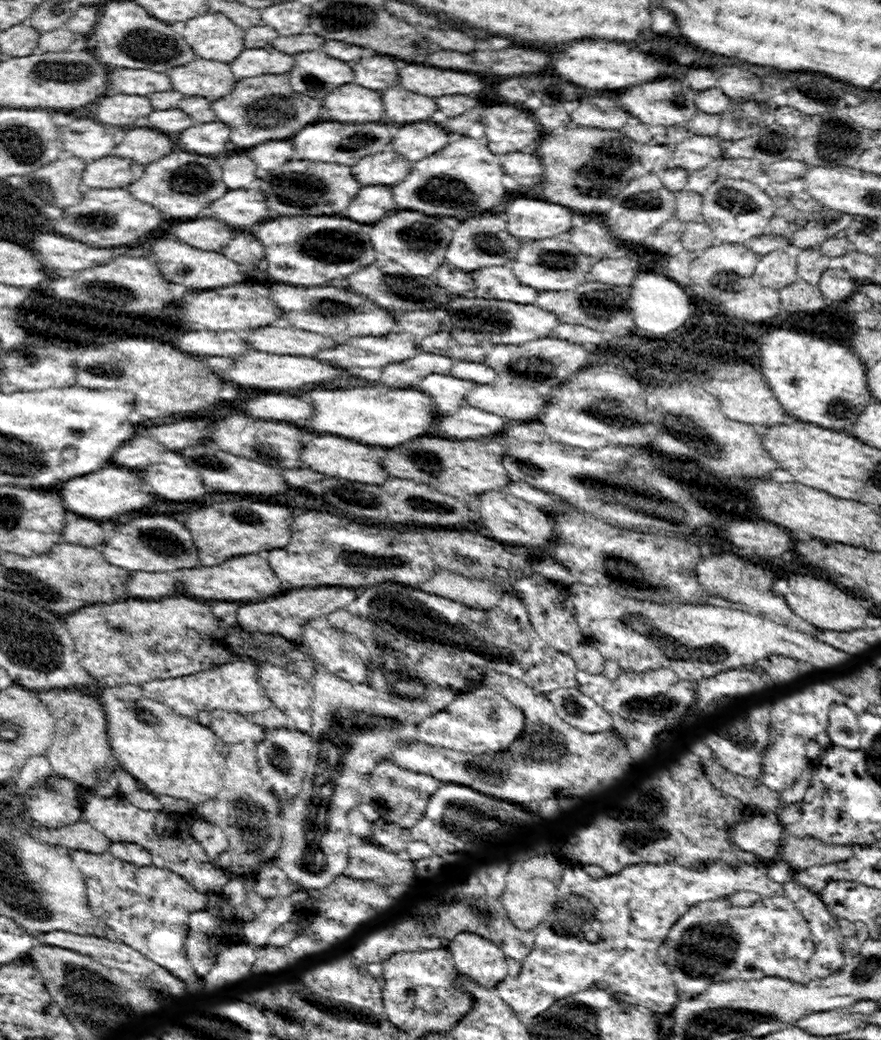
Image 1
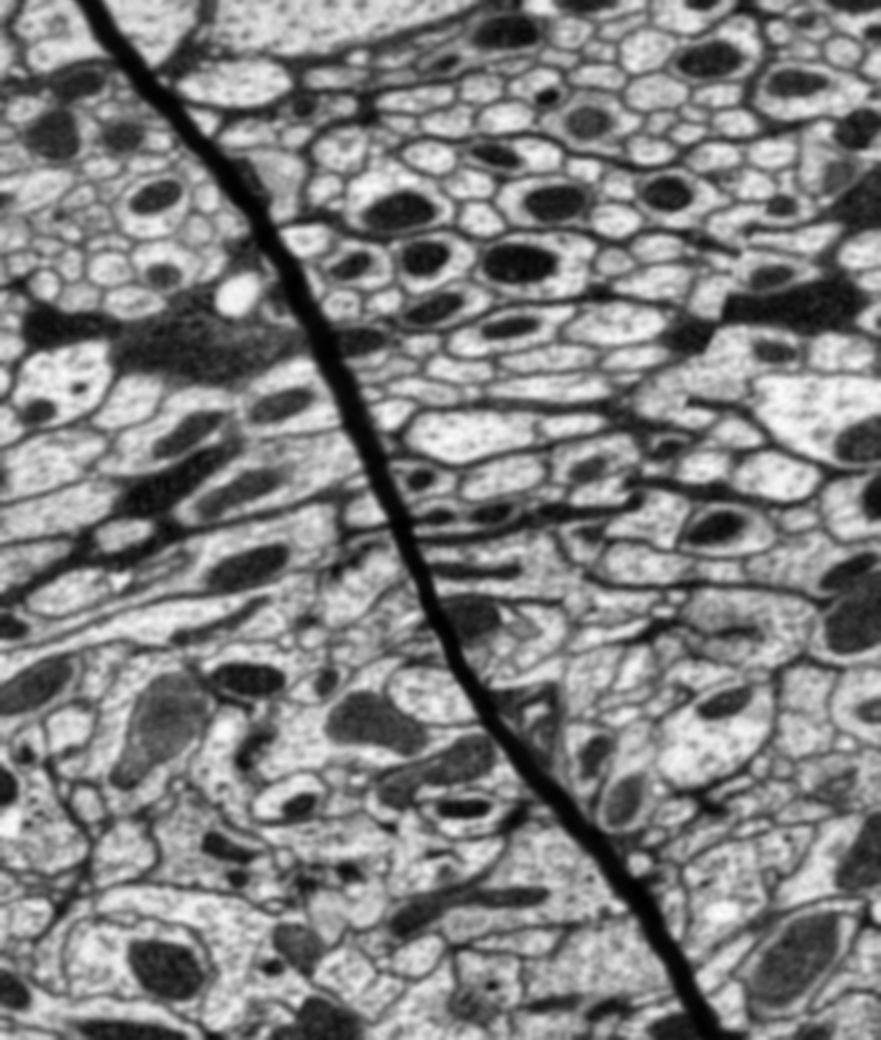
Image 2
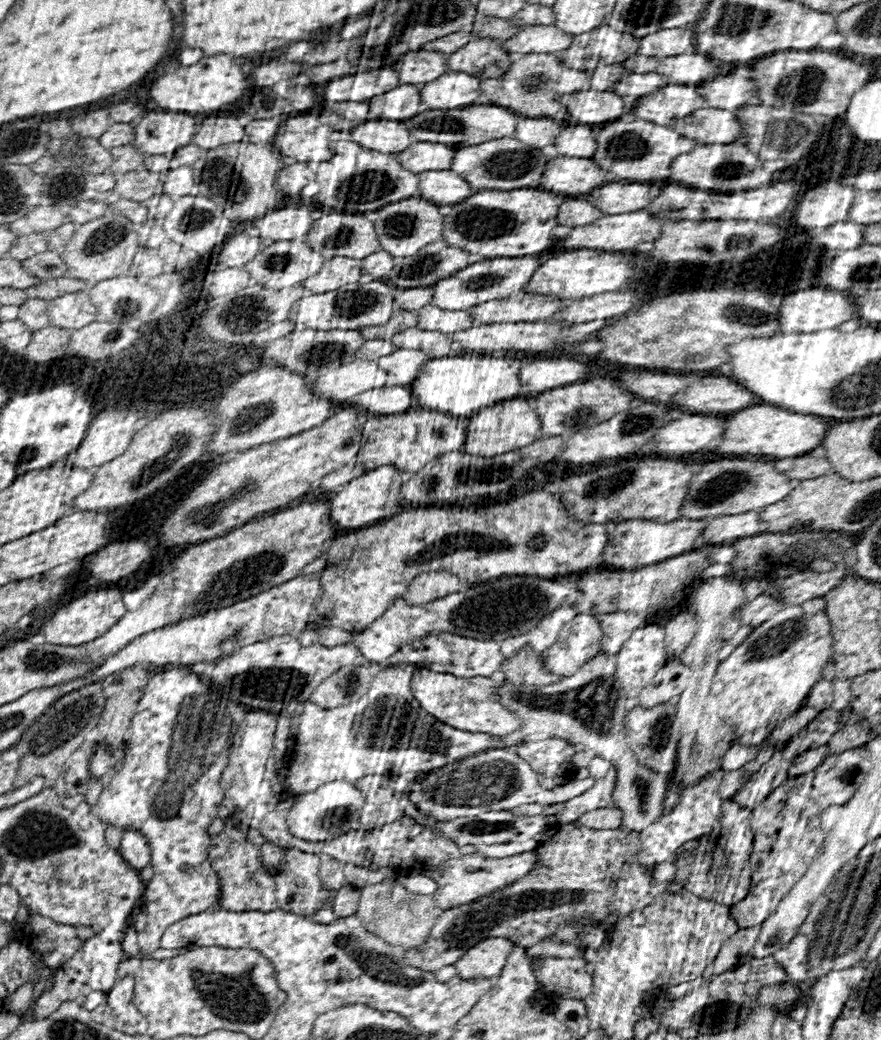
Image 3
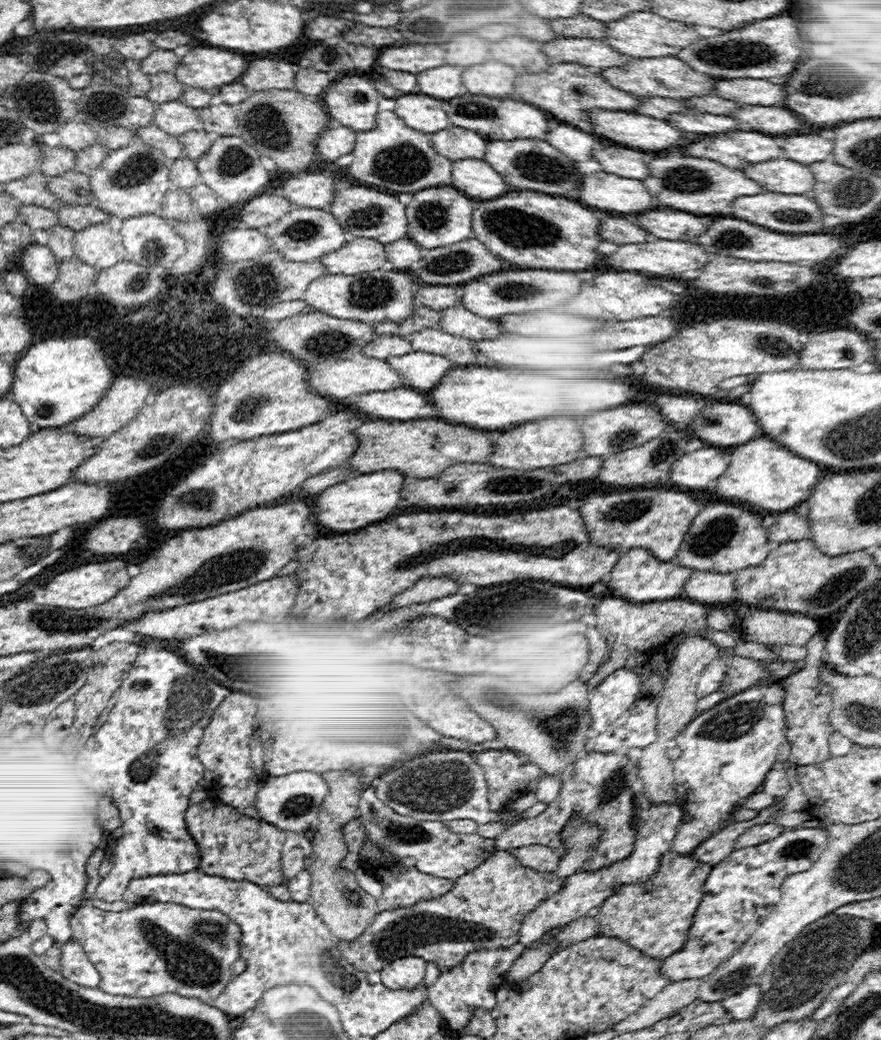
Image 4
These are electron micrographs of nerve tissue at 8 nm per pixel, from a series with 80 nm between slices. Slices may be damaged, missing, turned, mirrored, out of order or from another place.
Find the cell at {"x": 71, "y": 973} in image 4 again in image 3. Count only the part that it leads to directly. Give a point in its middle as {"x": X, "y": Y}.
{"x": 125, "y": 1016}

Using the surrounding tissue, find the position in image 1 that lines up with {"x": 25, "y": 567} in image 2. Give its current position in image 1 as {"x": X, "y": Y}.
{"x": 862, "y": 575}

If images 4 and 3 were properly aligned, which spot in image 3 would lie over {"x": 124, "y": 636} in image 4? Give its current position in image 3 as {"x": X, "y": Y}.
{"x": 132, "y": 664}

